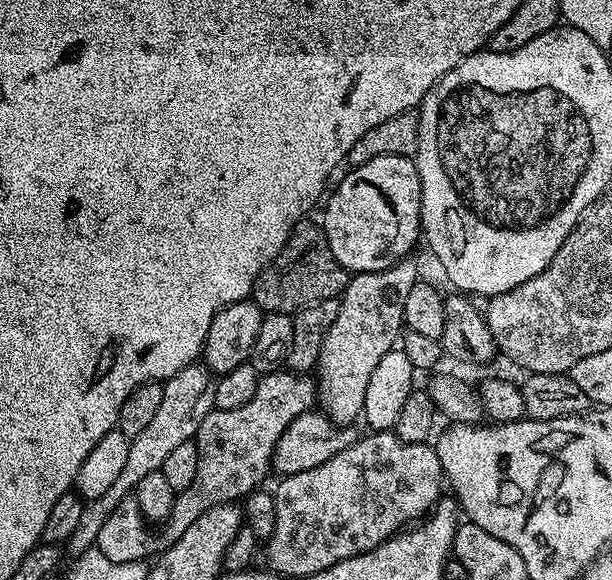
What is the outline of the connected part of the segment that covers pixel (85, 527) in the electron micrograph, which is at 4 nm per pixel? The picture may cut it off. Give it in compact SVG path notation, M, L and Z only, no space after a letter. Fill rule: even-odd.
M195 363L180 370L174 377L165 380L161 404L153 420L138 433L138 437L130 440L128 458L120 475L106 489L102 497L87 500L82 509L81 519L77 528L64 544L65 554L69 560L75 561L82 553L91 550L95 546L99 530L103 522L110 517L115 506L126 499L143 477L163 468L166 458L170 457L175 447L182 445L186 440L193 440L205 417L214 409L215 378L211 371L203 364Z

